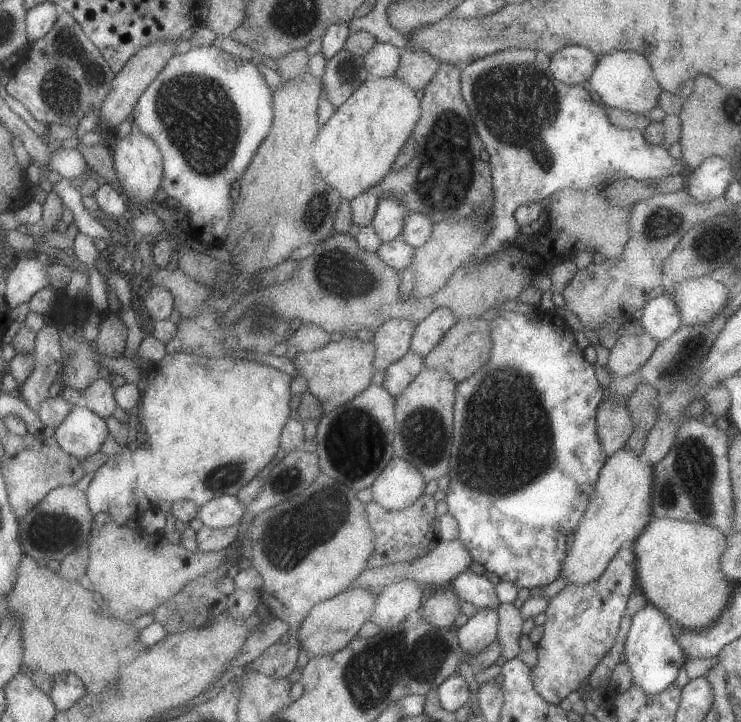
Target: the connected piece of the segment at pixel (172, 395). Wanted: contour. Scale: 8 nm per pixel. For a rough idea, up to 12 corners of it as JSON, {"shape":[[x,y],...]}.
{"shape":[[170,354],[95,515],[239,495],[283,450],[290,372]]}

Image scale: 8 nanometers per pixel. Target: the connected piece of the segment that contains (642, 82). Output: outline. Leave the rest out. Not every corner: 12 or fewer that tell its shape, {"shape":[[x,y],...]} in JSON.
{"shape":[[642,54],[598,56],[589,83],[606,106],[644,114],[662,90]]}

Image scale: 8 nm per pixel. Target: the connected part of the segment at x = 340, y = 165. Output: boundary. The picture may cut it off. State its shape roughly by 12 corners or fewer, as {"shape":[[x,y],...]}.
{"shape":[[372,76],[314,154],[344,201],[374,188],[414,134],[412,85]]}

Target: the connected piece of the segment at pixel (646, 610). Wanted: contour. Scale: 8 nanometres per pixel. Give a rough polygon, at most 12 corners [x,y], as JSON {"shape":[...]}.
{"shape":[[652,603],[633,616],[623,652],[646,694],[688,660],[670,616]]}

